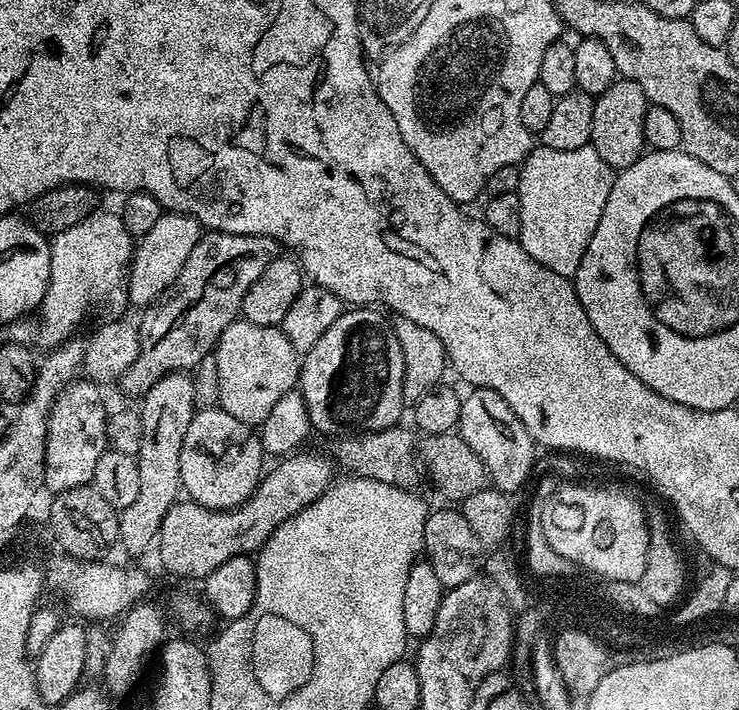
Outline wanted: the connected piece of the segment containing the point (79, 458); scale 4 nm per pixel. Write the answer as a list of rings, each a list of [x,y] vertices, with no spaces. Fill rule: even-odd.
[[[77,378],[56,395],[48,419],[44,488],[49,493],[69,492],[78,486],[89,486],[98,467],[98,458],[108,448],[109,409],[104,409],[101,385],[87,378]]]

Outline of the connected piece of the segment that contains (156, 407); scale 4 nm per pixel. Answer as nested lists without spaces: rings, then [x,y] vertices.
[[[187,371],[171,372],[162,377],[150,388],[139,401],[138,411],[142,418],[142,446],[135,456],[138,462],[139,489],[138,498],[130,502],[130,506],[119,509],[120,538],[119,547],[124,547],[132,556],[140,556],[148,547],[157,543],[162,526],[162,518],[166,518],[166,510],[181,499],[180,463],[182,462],[182,442],[186,442],[186,430],[190,430],[190,422],[198,409],[194,402],[194,382]]]

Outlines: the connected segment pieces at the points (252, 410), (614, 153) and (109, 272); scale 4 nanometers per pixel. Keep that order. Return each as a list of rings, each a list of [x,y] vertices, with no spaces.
[[[237,318],[222,330],[214,355],[218,362],[219,407],[249,426],[259,426],[278,400],[297,387],[300,379],[301,357],[279,327],[258,326]]]
[[[618,78],[612,83],[610,90],[595,97],[595,102],[590,145],[613,170],[630,167],[646,151],[644,131],[649,102],[642,86],[638,86],[638,82],[633,80]]]
[[[97,210],[91,212],[86,218],[82,218],[82,222],[78,222],[74,226],[70,226],[70,230],[62,230],[51,237],[50,240],[52,249],[50,250],[50,282],[48,283],[48,289],[44,295],[44,301],[40,303],[38,317],[40,316],[41,322],[38,322],[38,340],[46,345],[46,348],[53,348],[59,344],[64,343],[65,340],[71,339],[75,332],[74,330],[81,324],[82,320],[86,316],[86,312],[91,308],[101,308],[102,311],[108,312],[104,314],[120,314],[124,307],[129,307],[130,301],[128,299],[128,273],[130,271],[130,265],[132,263],[132,254],[134,251],[134,237],[128,233],[126,226],[122,222],[122,218],[115,211],[103,212],[103,210]]]

